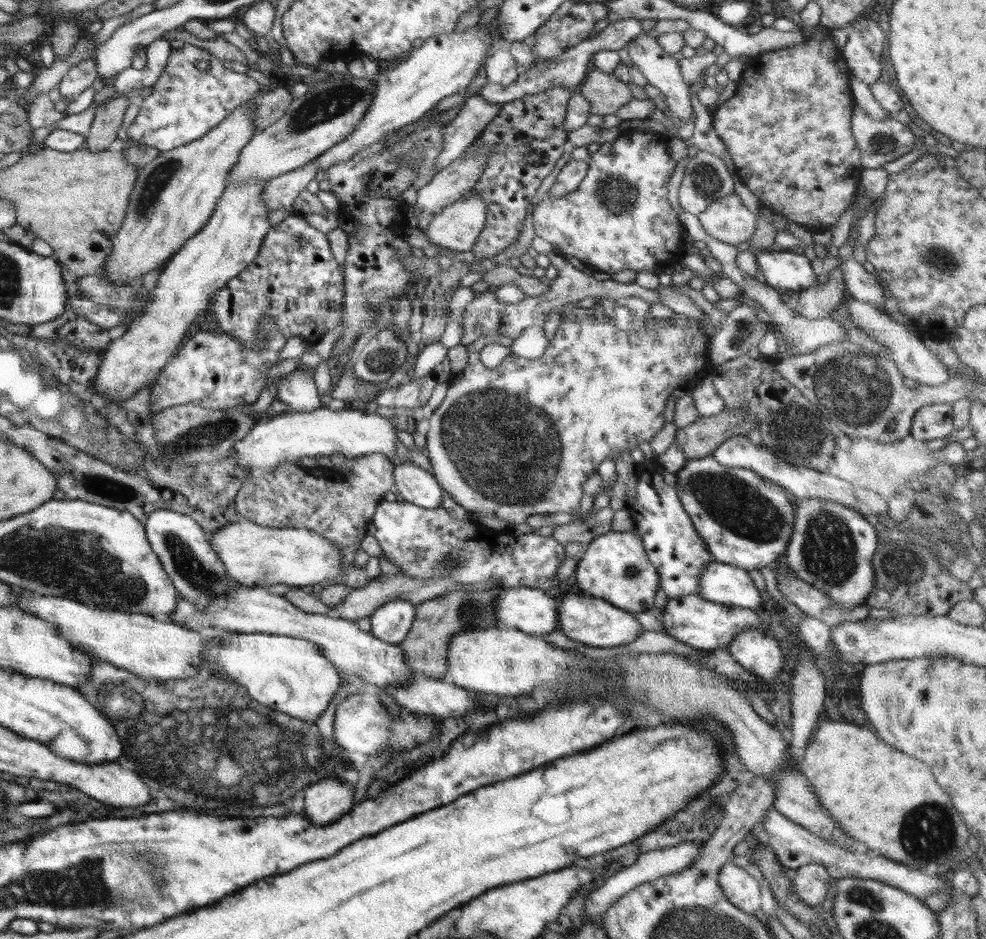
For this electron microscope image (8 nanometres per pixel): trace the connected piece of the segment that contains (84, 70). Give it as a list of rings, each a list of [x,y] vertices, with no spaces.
[[[87,58],[81,60],[80,64],[71,66],[64,78],[59,82],[56,91],[59,91],[62,98],[66,100],[69,97],[76,97],[86,88],[97,84],[97,72],[95,59]]]

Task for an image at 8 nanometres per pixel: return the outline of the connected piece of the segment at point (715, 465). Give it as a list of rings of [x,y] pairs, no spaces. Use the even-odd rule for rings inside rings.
[[[708,454],[705,457],[690,459],[685,462],[685,465],[675,473],[677,493],[682,503],[683,509],[688,513],[695,531],[700,536],[701,540],[705,542],[705,546],[710,551],[710,554],[714,557],[714,561],[718,561],[726,564],[733,564],[734,566],[746,569],[748,571],[757,568],[761,569],[763,566],[773,565],[777,558],[787,550],[787,546],[790,537],[793,533],[793,524],[795,521],[795,510],[793,502],[791,501],[793,496],[789,492],[784,491],[782,487],[758,476],[750,468],[740,468],[739,466],[724,466],[720,464],[712,455]]]

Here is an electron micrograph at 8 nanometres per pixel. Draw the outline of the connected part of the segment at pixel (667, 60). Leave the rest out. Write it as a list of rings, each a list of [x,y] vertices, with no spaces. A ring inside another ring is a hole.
[[[644,32],[633,38],[627,46],[630,60],[640,69],[640,72],[645,76],[646,82],[658,88],[661,94],[664,94],[668,98],[666,100],[666,104],[668,104],[668,108],[670,109],[668,115],[673,120],[680,119],[685,123],[694,112],[692,105],[690,105],[690,94],[687,92],[689,86],[682,78],[679,62],[671,54],[665,52],[657,43],[656,37],[648,36]]]

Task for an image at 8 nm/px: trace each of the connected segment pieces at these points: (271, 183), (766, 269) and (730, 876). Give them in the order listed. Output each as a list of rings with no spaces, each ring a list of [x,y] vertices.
[[[307,162],[280,176],[271,178],[263,188],[264,205],[274,210],[290,210],[296,196],[306,189],[310,181],[314,181],[319,166],[315,162]]]
[[[774,248],[756,253],[760,279],[774,289],[801,292],[819,283],[806,255]]]
[[[728,862],[719,870],[718,884],[736,908],[748,914],[760,909],[760,884],[745,869]]]

